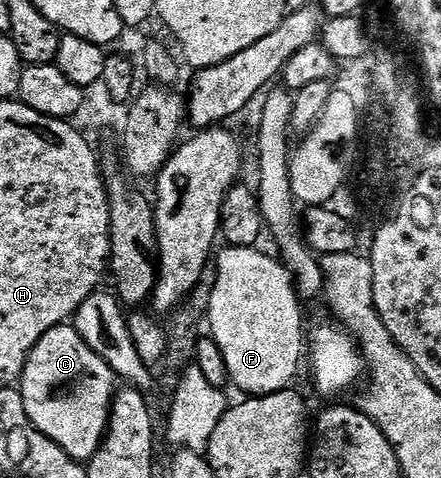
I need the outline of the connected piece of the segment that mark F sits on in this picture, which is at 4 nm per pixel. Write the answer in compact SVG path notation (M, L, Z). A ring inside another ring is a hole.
M228 246L223 252L219 251L216 254L217 281L211 293L206 318L207 327L211 329L210 336L223 351L230 382L247 391L246 394L249 395L278 393L279 390L286 388L290 384L289 380L297 373L301 357L303 361L305 349L305 330L303 331L303 317L299 305L301 301L292 273L278 258L273 259L258 251L256 248Z

